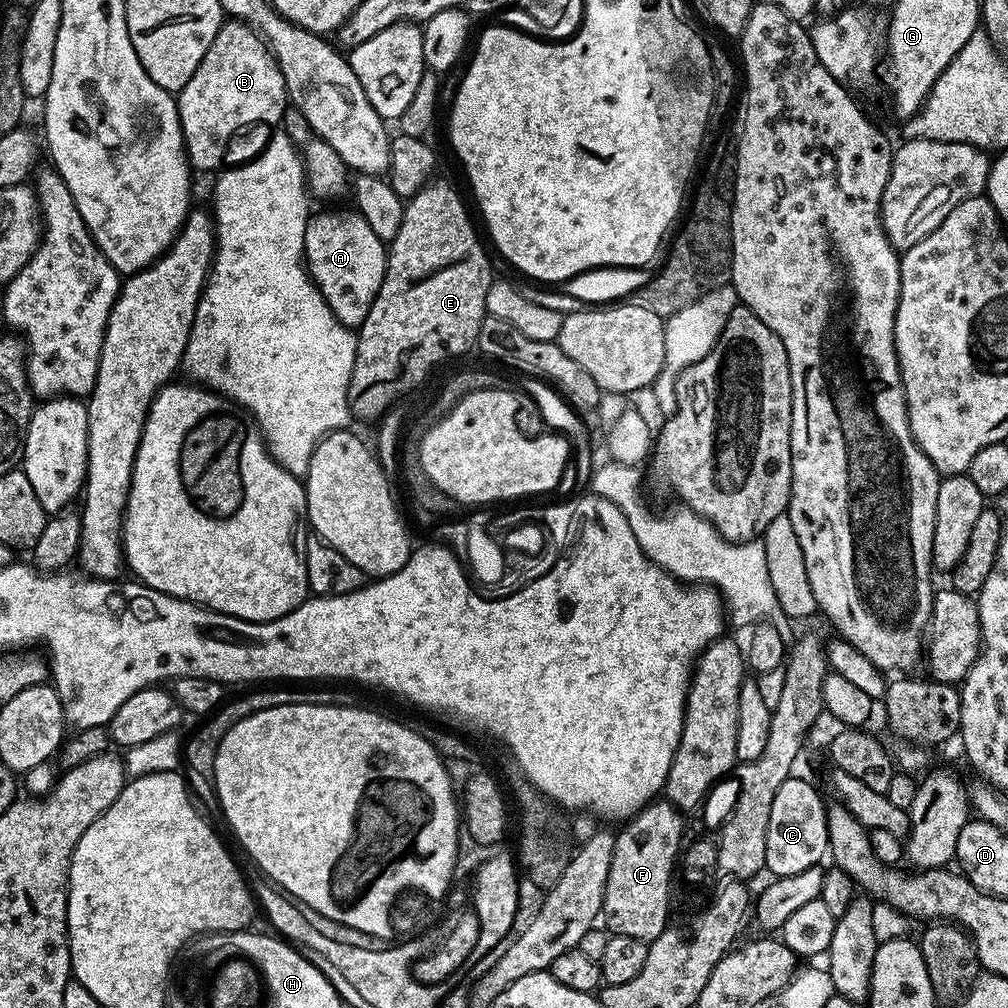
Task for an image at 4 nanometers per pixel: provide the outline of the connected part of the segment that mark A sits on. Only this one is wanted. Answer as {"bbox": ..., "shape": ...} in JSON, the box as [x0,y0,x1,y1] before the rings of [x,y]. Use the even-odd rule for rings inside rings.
{"bbox":[304,210,388,329],"shape":[[[349,210],[349,212],[320,212],[311,217],[306,226],[306,238],[304,239],[304,259],[308,269],[308,275],[316,284],[316,288],[326,298],[330,310],[347,328],[359,329],[361,322],[370,314],[370,306],[382,286],[384,271],[388,265],[388,253],[385,241],[370,230],[370,225],[366,223],[366,218],[362,218],[359,212]]]}

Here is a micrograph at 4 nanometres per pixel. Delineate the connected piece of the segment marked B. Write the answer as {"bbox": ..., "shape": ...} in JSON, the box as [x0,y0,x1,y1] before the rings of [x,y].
{"bbox":[176,19,289,173],"shape":[[[225,19],[214,42],[210,42],[210,50],[206,50],[202,62],[198,62],[198,70],[190,74],[190,82],[186,82],[186,86],[176,96],[176,109],[184,135],[184,152],[188,156],[189,165],[197,173],[215,173],[225,163],[223,160],[228,152],[228,143],[239,128],[248,128],[251,124],[279,125],[283,121],[284,111],[289,106],[282,70],[276,65],[275,56],[268,51],[267,43],[244,21]]]}

